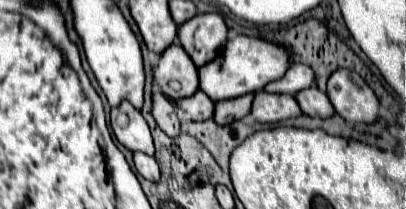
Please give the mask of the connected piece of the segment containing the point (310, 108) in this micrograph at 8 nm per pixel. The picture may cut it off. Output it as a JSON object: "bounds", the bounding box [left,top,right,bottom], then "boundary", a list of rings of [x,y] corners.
{"bounds":[296,87,334,119],"boundary":[[[310,87],[310,89],[304,89],[302,93],[296,93],[296,99],[302,111],[310,117],[328,119],[334,115],[334,107],[330,105],[330,99],[318,87]]]}

